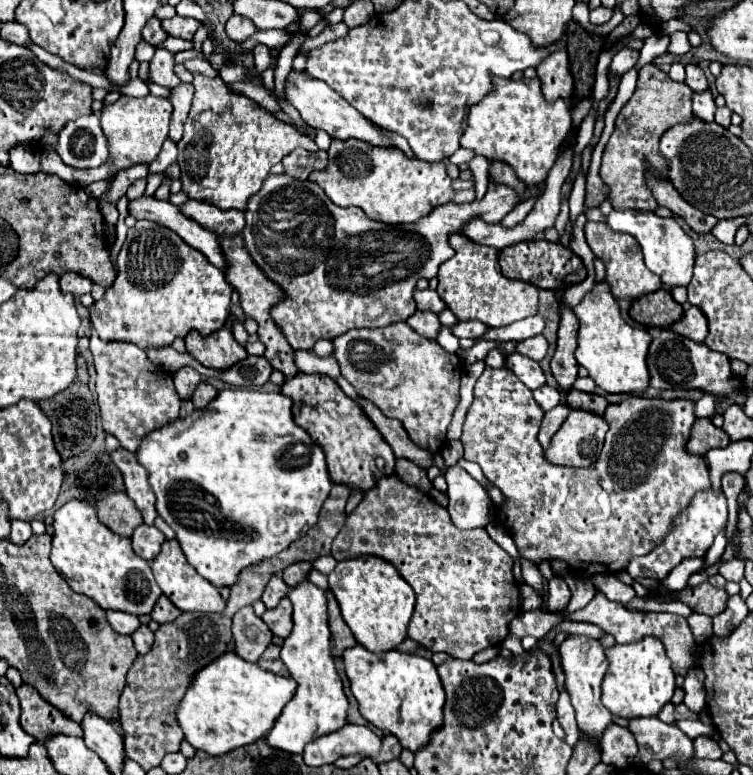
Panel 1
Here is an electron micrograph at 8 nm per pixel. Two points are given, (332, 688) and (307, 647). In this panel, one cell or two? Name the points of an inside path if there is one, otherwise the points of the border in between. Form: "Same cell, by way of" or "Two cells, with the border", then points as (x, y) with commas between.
Same cell, by way of (322, 676)

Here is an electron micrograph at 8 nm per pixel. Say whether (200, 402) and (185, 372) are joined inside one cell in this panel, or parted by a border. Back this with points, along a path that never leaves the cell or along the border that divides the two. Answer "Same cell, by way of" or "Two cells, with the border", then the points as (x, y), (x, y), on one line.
Two cells, with the border (192, 400), (196, 387), (202, 381)

